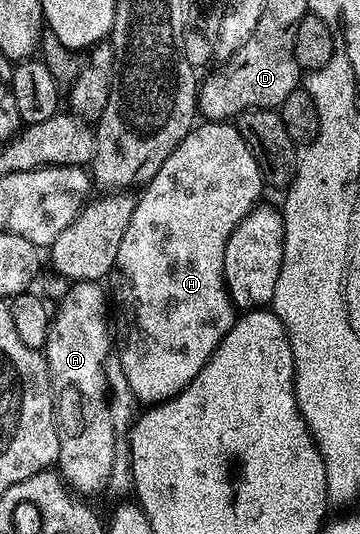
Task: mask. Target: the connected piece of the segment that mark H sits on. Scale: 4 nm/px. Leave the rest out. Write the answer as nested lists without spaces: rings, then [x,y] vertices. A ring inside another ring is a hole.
[[[202,122],[190,129],[190,133],[164,158],[164,166],[156,170],[156,174],[141,189],[137,197],[132,218],[128,222],[128,230],[124,230],[124,238],[120,238],[120,250],[116,250],[116,277],[118,276],[118,309],[113,309],[112,320],[118,323],[116,328],[116,353],[123,363],[124,373],[128,377],[128,386],[132,386],[134,397],[143,405],[153,406],[162,403],[164,400],[171,400],[176,394],[184,391],[200,374],[200,370],[212,358],[216,346],[228,334],[228,330],[234,325],[236,309],[230,296],[226,292],[226,279],[224,278],[224,250],[228,246],[228,238],[232,238],[232,230],[240,226],[244,217],[249,215],[254,208],[259,207],[264,185],[260,166],[256,158],[252,158],[252,150],[248,150],[248,142],[238,132],[237,127],[230,122]]]

